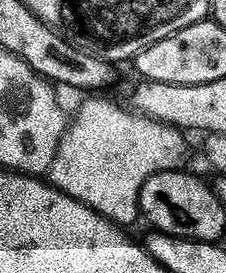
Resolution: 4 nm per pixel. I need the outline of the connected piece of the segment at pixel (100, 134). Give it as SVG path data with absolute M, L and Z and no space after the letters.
M87 96L79 106L79 111L68 121L67 131L57 144L57 152L53 156L53 164L46 172L46 181L61 192L81 200L89 208L93 208L103 218L115 223L120 228L130 227L134 218L140 217L139 189L149 176L162 170L173 170L184 165L183 153L187 146L183 143L184 131L167 122L159 122L145 114L136 112L126 105L118 106L103 96Z

